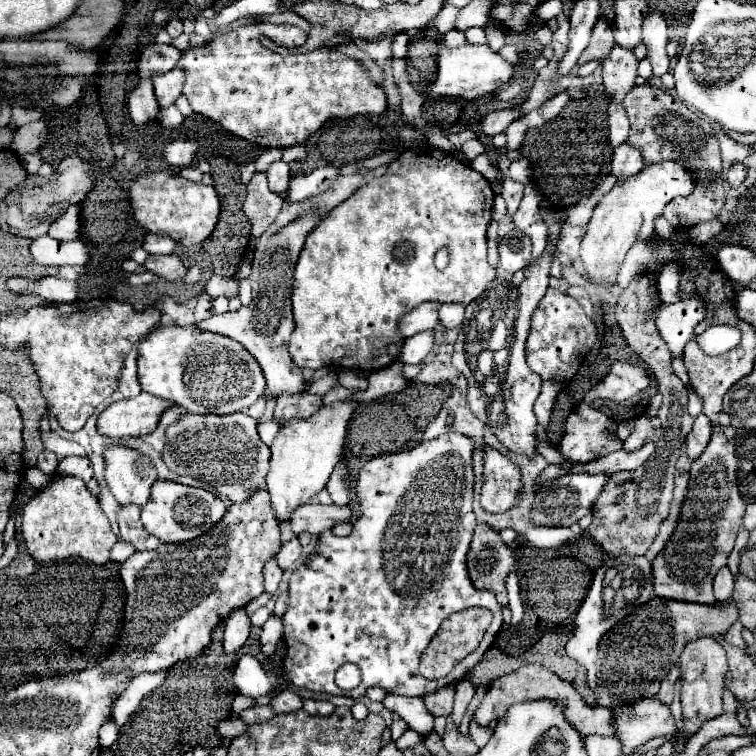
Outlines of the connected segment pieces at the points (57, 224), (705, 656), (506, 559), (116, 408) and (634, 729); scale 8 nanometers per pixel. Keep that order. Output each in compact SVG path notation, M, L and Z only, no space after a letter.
M80 205L68 207L68 211L50 225L48 235L54 237L54 239L62 239L62 241L76 239L78 231L80 231L80 217L78 217L78 213L80 213Z
M714 637L696 639L688 643L680 657L680 683L682 683L682 713L684 713L684 727L680 737L692 737L704 721L712 717L720 717L724 713L722 707L722 691L724 691L724 673L728 671L724 647Z
M480 523L474 531L468 551L468 573L478 589L490 589L496 593L500 605L508 605L506 575L514 567L514 555L508 545L500 541L498 533Z
M142 391L132 399L116 401L110 407L106 407L98 417L96 429L100 435L110 439L142 437L156 429L162 411L170 405L174 403Z
M656 697L614 711L614 719L618 725L618 739L624 745L624 755L630 755L638 745L650 739L678 735L678 725L670 709Z

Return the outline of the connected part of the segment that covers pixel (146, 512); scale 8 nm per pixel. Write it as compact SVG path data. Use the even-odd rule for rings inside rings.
M156 481L152 485L150 501L142 507L142 525L162 543L184 543L206 533L226 513L226 505L206 489L186 487L172 481Z

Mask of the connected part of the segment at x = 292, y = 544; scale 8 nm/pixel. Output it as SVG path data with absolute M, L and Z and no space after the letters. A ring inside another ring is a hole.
M294 537L292 541L288 541L288 543L284 543L284 545L280 547L276 559L278 559L278 565L280 565L284 571L288 571L288 569L292 569L292 567L300 561L300 557L302 557L302 547L300 547L298 539Z

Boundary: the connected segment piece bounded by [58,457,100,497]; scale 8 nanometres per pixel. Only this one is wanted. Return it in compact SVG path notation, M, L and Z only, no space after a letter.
M66 457L66 459L60 461L58 469L60 469L60 473L64 473L64 475L70 473L70 475L76 475L76 477L84 479L84 483L86 483L88 489L90 489L90 493L92 493L94 497L100 495L100 485L98 485L98 481L96 481L96 477L94 477L92 463L88 461L88 457Z

